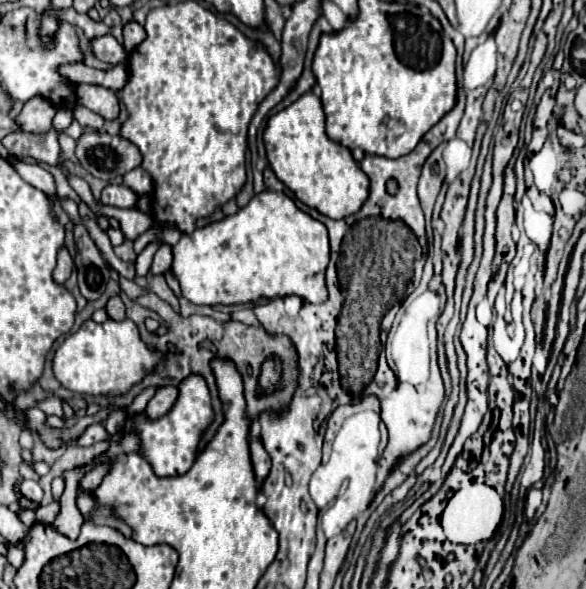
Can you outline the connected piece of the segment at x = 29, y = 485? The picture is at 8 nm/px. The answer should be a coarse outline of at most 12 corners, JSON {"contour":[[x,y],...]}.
{"contour":[[23,480],[21,492],[41,502],[43,490],[35,480]]}

